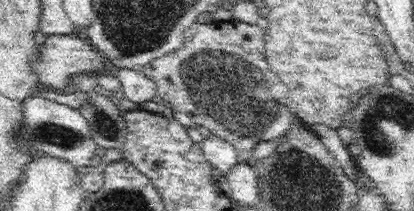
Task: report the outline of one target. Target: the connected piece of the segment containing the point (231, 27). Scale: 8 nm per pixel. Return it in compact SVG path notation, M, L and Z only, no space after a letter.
M232 19L225 22L198 23L187 27L183 45L174 52L155 58L142 68L157 88L157 96L170 102L175 112L184 112L196 127L207 126L211 134L231 144L239 157L239 164L250 163L256 146L266 140L280 140L292 126L291 112L285 84L271 72L265 55L264 31L257 25L252 26Z

